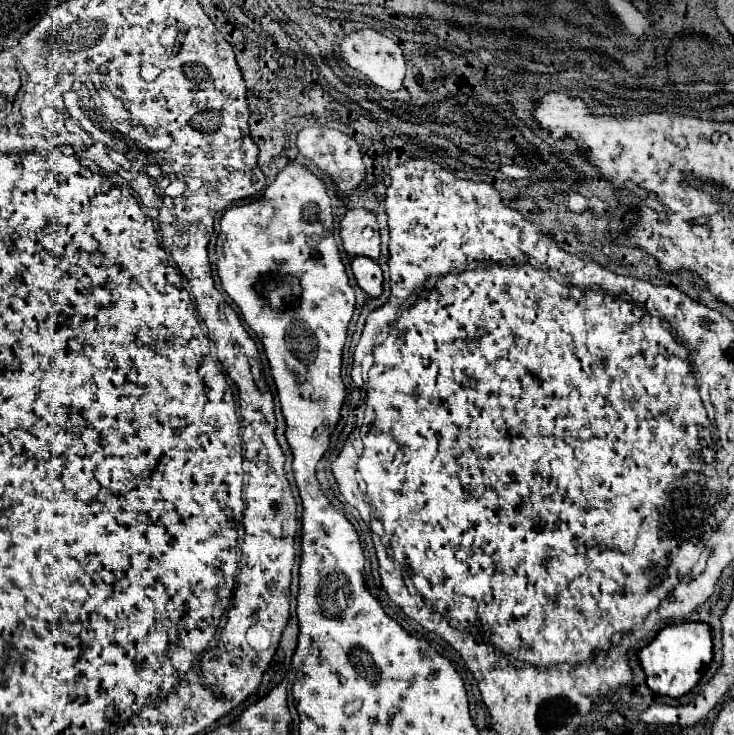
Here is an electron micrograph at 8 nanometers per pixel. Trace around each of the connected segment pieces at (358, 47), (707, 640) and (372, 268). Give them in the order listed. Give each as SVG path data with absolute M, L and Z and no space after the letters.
M364 28L352 34L346 34L346 38L340 42L340 62L352 70L358 70L360 74L364 74L374 86L384 88L388 92L396 92L402 88L402 80L406 74L406 64L404 64L404 56L400 46L390 40L388 36Z
M702 622L686 624L668 624L658 636L638 652L640 666L646 674L646 684L654 694L680 698L690 692L700 678L700 670L706 668L712 660L712 636L710 626Z
M356 256L352 260L352 274L356 278L356 284L370 298L378 298L382 294L382 270L380 270L378 262L374 262L366 256Z

